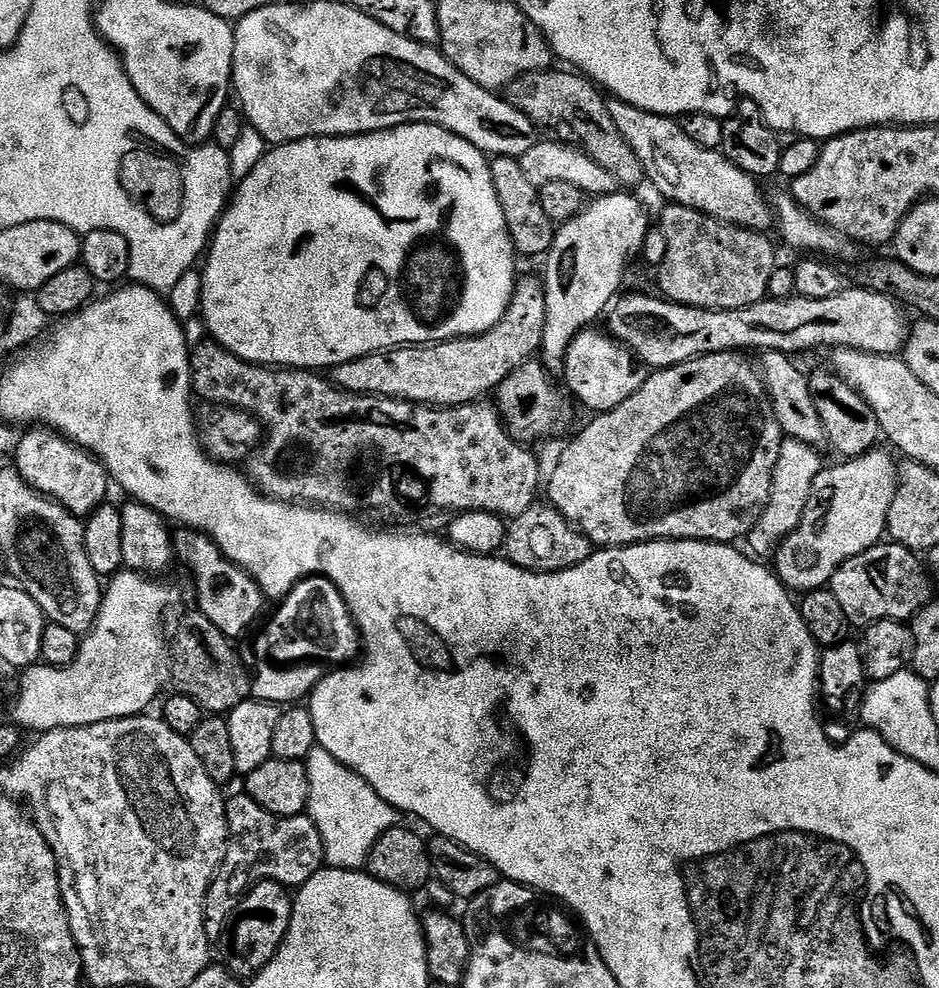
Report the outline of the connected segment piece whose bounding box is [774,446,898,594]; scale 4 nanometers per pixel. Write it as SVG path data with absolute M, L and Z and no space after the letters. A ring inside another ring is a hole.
M882 448L845 459L837 468L821 467L802 522L784 539L774 557L774 571L785 588L796 594L823 588L846 561L885 539L890 502L894 502L898 483L898 460Z

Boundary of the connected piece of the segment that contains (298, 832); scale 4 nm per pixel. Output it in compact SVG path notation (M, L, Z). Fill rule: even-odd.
M229 795L224 805L228 815L228 849L204 900L204 929L212 942L219 941L228 915L252 885L273 880L289 890L298 890L326 864L322 834L318 834L318 826L314 826L311 816L270 814L254 798L239 795Z

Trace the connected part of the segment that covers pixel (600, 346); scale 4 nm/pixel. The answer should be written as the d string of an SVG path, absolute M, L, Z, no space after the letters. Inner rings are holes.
M596 331L579 332L574 342L570 342L570 350L566 354L562 373L567 391L579 403L581 400L592 414L609 412L614 410L614 406L622 406L622 402L626 402L630 394L637 392L646 379L645 373L639 372L641 369L638 367L636 357L620 341L613 340L607 331Z

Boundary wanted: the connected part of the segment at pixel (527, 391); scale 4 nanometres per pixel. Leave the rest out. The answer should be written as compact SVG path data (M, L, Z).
M533 358L522 362L514 374L510 374L496 387L494 403L510 438L522 445L532 446L535 440L548 440L552 435L567 437L573 431L573 397L563 387L555 388L552 380L553 373L547 372L543 363Z

